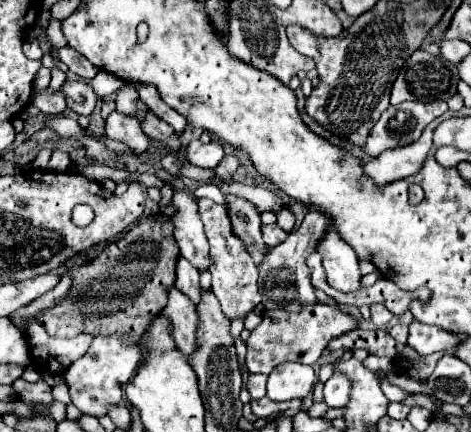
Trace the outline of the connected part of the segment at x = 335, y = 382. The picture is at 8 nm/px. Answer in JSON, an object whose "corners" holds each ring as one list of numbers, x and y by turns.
{"corners":[[333,373,333,377,325,383,323,393,329,407,345,407,351,399,351,379,343,373]]}

